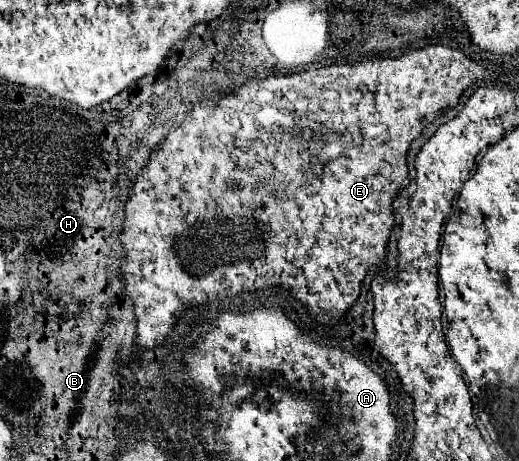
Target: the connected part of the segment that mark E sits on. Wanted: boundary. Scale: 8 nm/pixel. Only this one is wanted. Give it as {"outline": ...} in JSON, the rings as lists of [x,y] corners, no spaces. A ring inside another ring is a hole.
{"outline":[[[434,44],[422,50],[412,50],[408,56],[388,58],[388,60],[372,60],[372,62],[358,62],[358,64],[336,64],[318,70],[302,70],[290,76],[270,76],[264,80],[246,80],[234,94],[218,94],[212,92],[194,106],[186,120],[178,128],[174,128],[166,140],[154,150],[150,162],[138,174],[130,198],[126,202],[126,222],[120,242],[124,244],[126,260],[122,264],[122,276],[126,282],[126,296],[134,302],[134,312],[138,318],[138,350],[154,348],[156,344],[168,344],[168,330],[178,320],[180,310],[190,304],[204,304],[214,298],[228,298],[238,292],[258,290],[264,286],[284,286],[288,288],[302,304],[310,308],[310,312],[322,320],[336,324],[338,318],[356,302],[360,292],[360,282],[368,274],[372,266],[384,264],[386,258],[386,242],[392,230],[392,200],[402,186],[409,184],[408,170],[406,170],[406,150],[420,132],[422,132],[422,118],[434,120],[440,116],[442,110],[454,108],[464,91],[480,76],[484,76],[484,68],[470,60],[456,48]],[[284,168],[284,176],[272,176],[274,170]]]}

